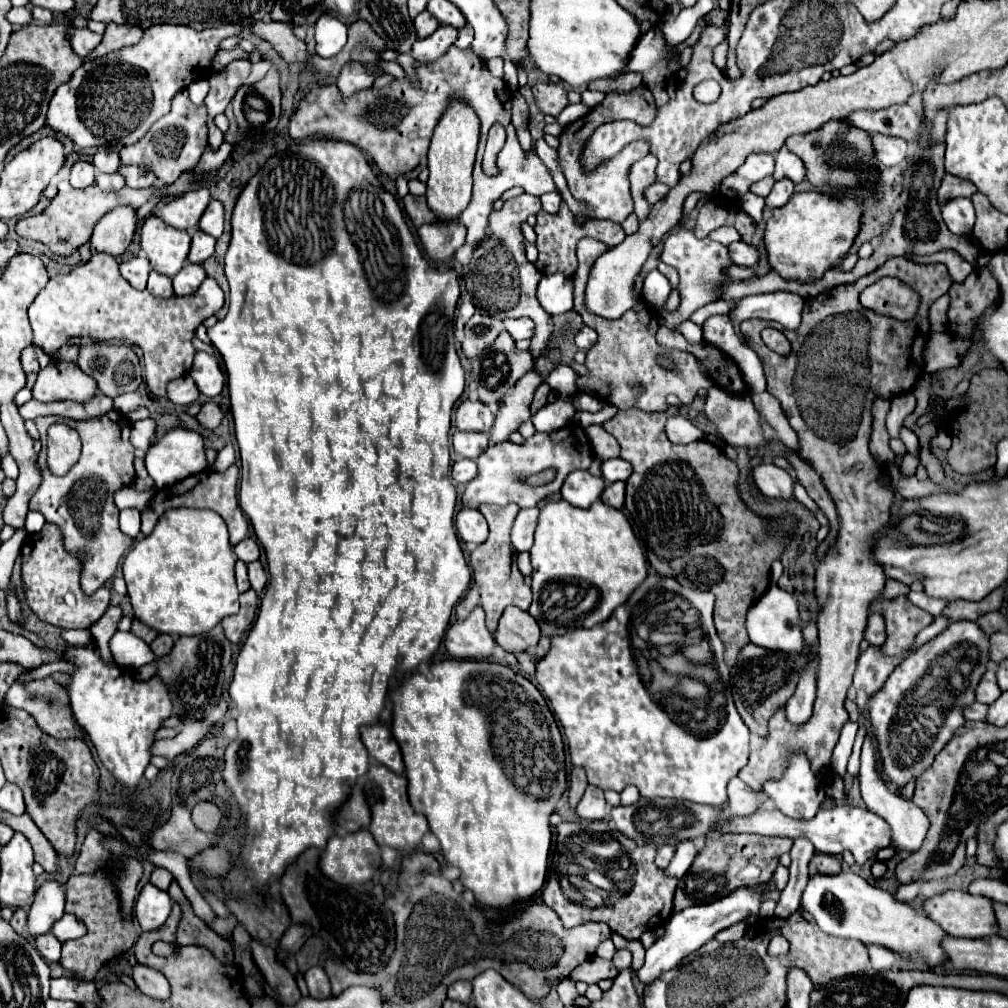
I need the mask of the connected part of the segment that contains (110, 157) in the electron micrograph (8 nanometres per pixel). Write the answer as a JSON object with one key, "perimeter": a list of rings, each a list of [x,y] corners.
{"perimeter":[[[100,150],[94,154],[94,162],[96,166],[96,172],[116,172],[118,166],[120,166],[120,158],[116,152],[106,152],[106,150]]]}

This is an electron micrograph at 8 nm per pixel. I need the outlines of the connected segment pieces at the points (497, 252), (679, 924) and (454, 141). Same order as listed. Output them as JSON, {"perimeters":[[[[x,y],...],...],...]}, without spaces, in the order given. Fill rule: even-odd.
{"perimeters":[[[[524,192],[522,196],[506,200],[502,210],[492,212],[490,226],[488,226],[490,236],[486,236],[486,240],[474,250],[474,258],[468,264],[468,272],[464,276],[466,290],[472,296],[472,302],[478,308],[492,314],[492,318],[504,320],[504,318],[528,316],[530,320],[534,320],[536,328],[534,328],[534,336],[530,340],[532,342],[530,354],[534,358],[534,364],[536,364],[536,358],[548,350],[548,340],[554,332],[554,324],[552,324],[552,316],[548,316],[544,312],[544,308],[538,304],[536,286],[538,286],[542,274],[536,270],[536,266],[532,262],[526,260],[520,224],[526,222],[526,218],[530,214],[538,214],[540,210],[542,210],[540,200],[536,196]]],[[[740,888],[740,890],[732,892],[728,898],[720,898],[712,904],[690,906],[690,908],[684,908],[684,910],[672,914],[672,918],[666,924],[664,938],[656,940],[652,944],[652,948],[646,950],[646,962],[638,970],[638,978],[644,984],[648,984],[654,978],[658,978],[662,972],[672,970],[682,958],[686,958],[690,952],[698,950],[702,944],[712,940],[720,930],[724,930],[736,922],[746,920],[750,914],[758,914],[760,904],[762,904],[762,890],[760,888]]],[[[452,100],[440,116],[428,150],[428,206],[438,214],[438,220],[454,220],[468,206],[472,196],[472,166],[480,140],[480,120],[464,100]]]]}

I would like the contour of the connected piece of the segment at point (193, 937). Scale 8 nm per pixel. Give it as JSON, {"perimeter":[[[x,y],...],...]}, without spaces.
{"perimeter":[[[176,880],[170,884],[168,894],[170,894],[170,898],[172,898],[176,904],[180,904],[180,908],[182,908],[182,920],[180,920],[180,924],[178,924],[176,944],[178,944],[178,946],[186,946],[186,944],[204,946],[204,948],[212,950],[218,960],[222,960],[222,962],[234,962],[234,954],[232,954],[230,944],[228,944],[222,936],[218,936],[214,930],[210,930],[210,928],[206,926],[206,922],[200,920],[200,918],[194,914],[188,898],[184,896],[184,892],[180,890],[180,886],[178,886]]]}

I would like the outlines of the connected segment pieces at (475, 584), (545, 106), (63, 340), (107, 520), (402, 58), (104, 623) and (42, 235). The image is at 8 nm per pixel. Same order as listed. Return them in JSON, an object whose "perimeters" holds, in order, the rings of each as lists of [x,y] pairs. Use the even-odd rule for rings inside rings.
{"perimeters":[[[[480,504],[478,508],[482,512],[482,516],[486,518],[488,526],[490,526],[490,536],[486,542],[482,542],[472,554],[470,554],[470,568],[472,568],[472,586],[468,588],[468,592],[464,594],[464,598],[458,602],[456,606],[456,614],[460,620],[464,620],[476,606],[482,606],[486,612],[486,626],[488,630],[494,634],[498,620],[504,612],[506,606],[514,604],[522,610],[530,608],[532,602],[532,590],[530,586],[524,582],[524,576],[520,574],[518,566],[516,566],[516,554],[514,548],[510,544],[510,528],[512,522],[518,514],[518,506],[516,504],[508,504],[508,506],[492,506],[492,504]]],[[[538,82],[536,86],[532,86],[532,92],[534,92],[534,100],[536,100],[538,108],[544,114],[558,116],[568,106],[568,98],[566,98],[564,84]]],[[[94,254],[90,262],[76,266],[68,274],[58,274],[48,280],[48,284],[38,292],[34,302],[28,308],[30,324],[34,330],[34,344],[48,356],[54,356],[54,352],[66,344],[94,344],[104,340],[126,340],[130,344],[136,344],[144,352],[144,382],[148,390],[154,396],[166,396],[166,384],[174,378],[180,378],[190,372],[192,360],[196,354],[196,348],[192,346],[192,338],[196,334],[196,328],[208,318],[214,316],[224,306],[224,292],[220,290],[218,282],[214,278],[206,278],[206,282],[196,290],[196,294],[190,296],[172,296],[172,298],[156,298],[148,290],[138,292],[132,288],[118,272],[118,262],[110,254]]],[[[108,414],[100,418],[88,418],[84,422],[76,422],[60,416],[44,416],[36,418],[36,426],[40,432],[42,452],[38,454],[38,464],[42,468],[42,484],[38,492],[30,500],[30,510],[38,510],[46,516],[48,522],[60,526],[64,534],[64,544],[70,552],[86,550],[88,558],[82,568],[80,586],[84,586],[84,594],[92,596],[106,580],[110,580],[116,572],[116,564],[124,552],[130,550],[134,540],[126,536],[118,528],[118,508],[114,506],[114,492],[122,486],[130,486],[134,482],[134,446],[130,444],[130,420],[124,420],[124,436],[120,424],[112,420]],[[54,422],[64,422],[78,430],[82,440],[82,456],[76,462],[76,468],[70,474],[54,476],[47,464],[47,430]]],[[[400,53],[396,62],[403,67],[407,75],[410,77],[412,84],[414,84],[414,86],[418,86],[416,71],[413,67],[413,64],[416,62],[414,58],[409,53]]],[[[110,606],[110,608],[106,610],[106,614],[90,628],[90,634],[92,634],[92,638],[94,638],[94,642],[96,642],[96,646],[100,648],[100,652],[102,652],[104,658],[110,658],[108,642],[110,642],[112,634],[118,630],[120,618],[122,618],[120,606]]],[[[62,170],[60,172],[60,182],[58,182],[58,196],[50,202],[50,206],[46,206],[46,210],[42,214],[36,214],[36,216],[30,216],[30,218],[22,218],[18,220],[16,224],[16,234],[20,238],[26,238],[26,240],[36,240],[36,242],[42,242],[46,244],[56,256],[70,256],[74,250],[78,250],[82,244],[90,242],[90,236],[92,236],[92,230],[94,230],[94,224],[106,214],[110,212],[112,208],[120,206],[120,204],[130,204],[134,208],[140,208],[154,192],[156,188],[146,188],[146,190],[134,190],[130,186],[124,186],[122,190],[116,190],[116,192],[104,192],[100,190],[96,184],[94,186],[88,186],[84,190],[76,190],[70,186],[68,178],[66,178],[66,172]]]]}

